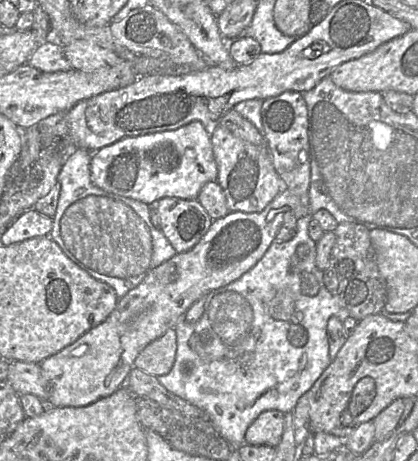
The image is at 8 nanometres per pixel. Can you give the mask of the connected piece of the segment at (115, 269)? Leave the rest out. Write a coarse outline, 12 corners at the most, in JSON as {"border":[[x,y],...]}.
{"border":[[64,161],[50,238],[118,298],[177,254],[150,206]]}

